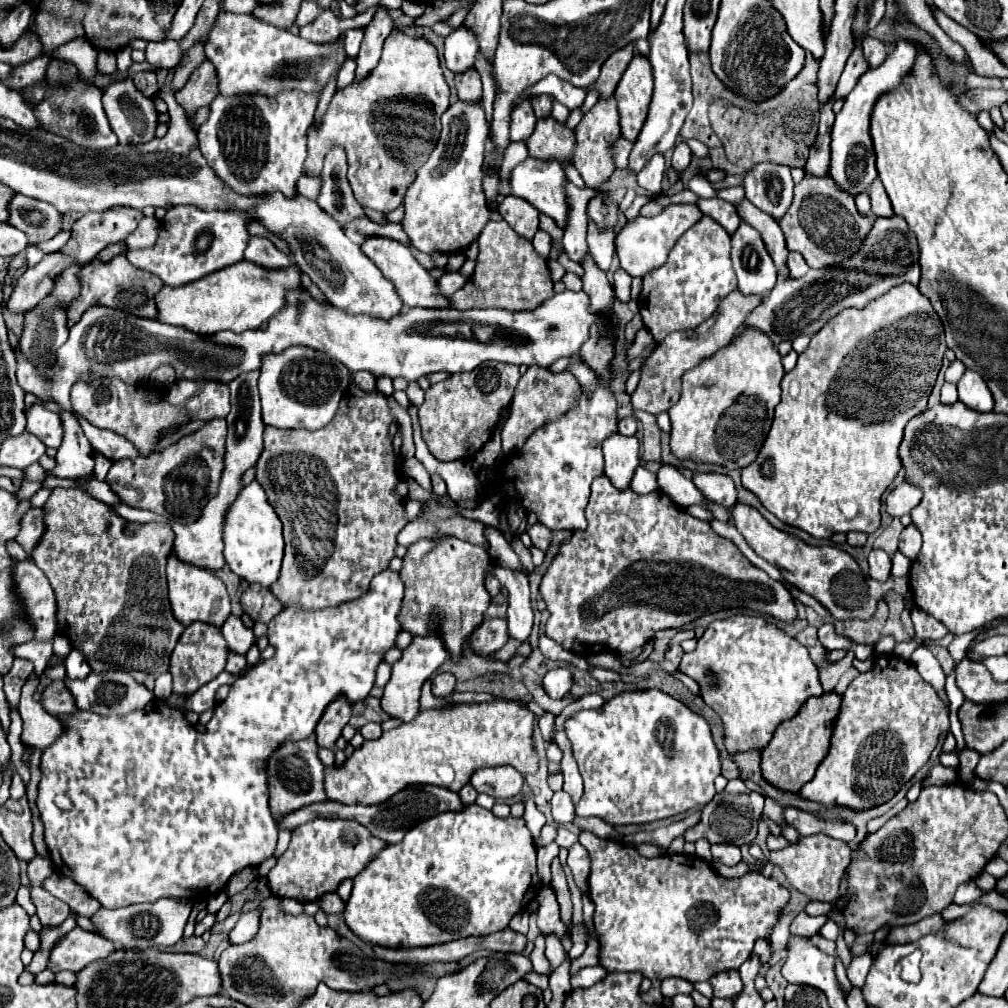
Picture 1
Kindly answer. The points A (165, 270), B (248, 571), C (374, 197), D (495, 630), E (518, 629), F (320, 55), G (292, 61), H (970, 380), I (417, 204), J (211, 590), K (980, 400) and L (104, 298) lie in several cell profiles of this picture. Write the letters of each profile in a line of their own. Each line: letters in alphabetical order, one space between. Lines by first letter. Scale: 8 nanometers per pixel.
A
B
C
D
E
F G
H K
I
J
L

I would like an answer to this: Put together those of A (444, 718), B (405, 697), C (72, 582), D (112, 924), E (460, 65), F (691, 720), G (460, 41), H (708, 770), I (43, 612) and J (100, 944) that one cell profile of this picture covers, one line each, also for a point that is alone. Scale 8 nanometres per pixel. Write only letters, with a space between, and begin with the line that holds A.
A
B
C
D
E G
F H
I
J

